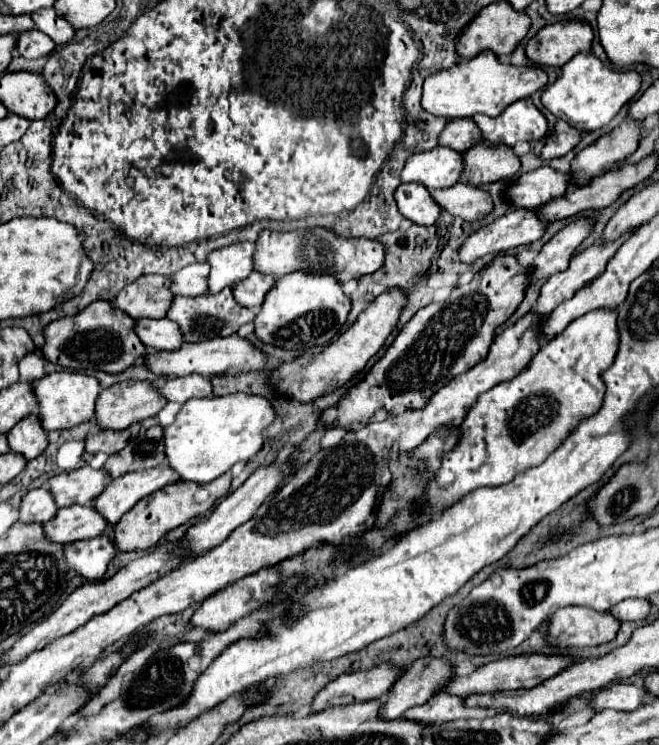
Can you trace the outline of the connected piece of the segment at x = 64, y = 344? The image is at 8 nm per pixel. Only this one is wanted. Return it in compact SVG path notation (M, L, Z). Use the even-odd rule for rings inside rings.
M95 301L77 315L51 321L43 329L45 343L41 347L41 353L47 361L73 371L101 369L107 373L121 373L135 361L143 359L143 353L147 353L147 349L143 349L143 343L135 339L135 331L131 331L131 327L135 327L135 319L131 319L127 313L113 309L109 301Z

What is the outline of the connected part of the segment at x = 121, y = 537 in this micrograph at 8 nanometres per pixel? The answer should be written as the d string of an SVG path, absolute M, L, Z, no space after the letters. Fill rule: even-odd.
M231 473L221 475L219 479L215 479L215 483L207 483L207 487L199 487L199 483L173 483L163 487L157 493L151 493L147 497L143 497L127 515L123 515L123 519L113 527L115 537L113 537L113 545L117 547L117 551L149 551L151 547L155 547L163 535L187 521L191 521L193 517L205 515L219 497L227 495L231 485Z

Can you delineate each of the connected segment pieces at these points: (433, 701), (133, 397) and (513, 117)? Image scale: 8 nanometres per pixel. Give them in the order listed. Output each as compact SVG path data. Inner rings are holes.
M443 691L443 693L433 695L425 705L407 709L403 713L403 717L435 725L435 723L447 723L447 721L453 721L453 719L469 719L469 717L487 719L487 717L501 713L493 707L467 707L463 701L465 701L465 697L447 695Z
M121 381L99 393L95 403L95 423L99 425L99 429L121 431L127 425L133 425L147 417L157 415L165 407L165 403L167 401L163 401L159 391L155 391L155 387L149 385L147 381Z
M521 99L511 103L511 107L507 107L503 111L503 115L499 115L497 119L489 119L487 115L475 115L473 117L475 125L481 129L481 135L485 141L493 143L493 145L509 145L513 147L517 141L539 141L545 137L547 133L547 119L543 117L543 113L531 103L531 99Z

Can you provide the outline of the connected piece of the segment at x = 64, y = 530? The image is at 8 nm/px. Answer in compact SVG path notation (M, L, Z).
M63 507L57 511L57 515L43 523L43 531L51 543L75 543L79 539L91 539L105 531L107 523L103 523L103 517L93 507Z

